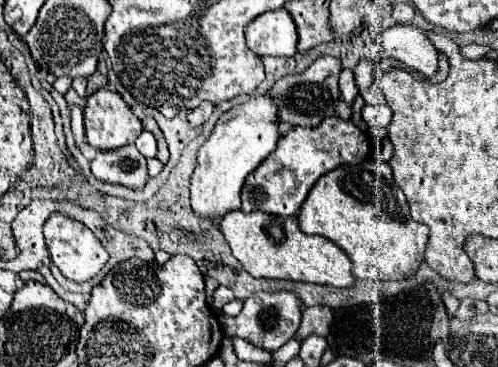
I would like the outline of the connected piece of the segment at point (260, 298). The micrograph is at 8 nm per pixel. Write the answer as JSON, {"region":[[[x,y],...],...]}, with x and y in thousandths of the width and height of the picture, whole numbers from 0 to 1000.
{"region":[[[516,796],[512,807],[500,807],[488,828],[488,845],[480,861],[460,866],[448,861],[448,894],[456,910],[480,916],[520,948],[532,954],[560,954],[572,932],[580,932],[600,883],[604,883],[604,850],[608,850],[608,817],[592,796]]]}

